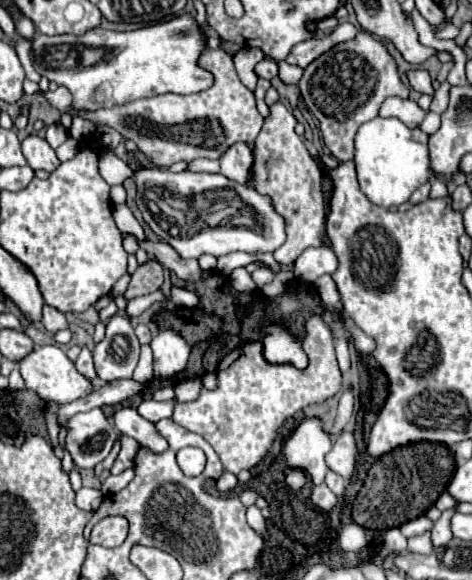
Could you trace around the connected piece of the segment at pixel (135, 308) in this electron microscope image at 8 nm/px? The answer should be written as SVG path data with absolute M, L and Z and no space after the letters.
M161 290L155 292L155 294L149 294L149 296L139 296L139 298L133 298L127 302L127 314L129 316L139 316L141 312L145 312L149 306L157 304L157 302L165 302L169 300L167 294L163 294Z

